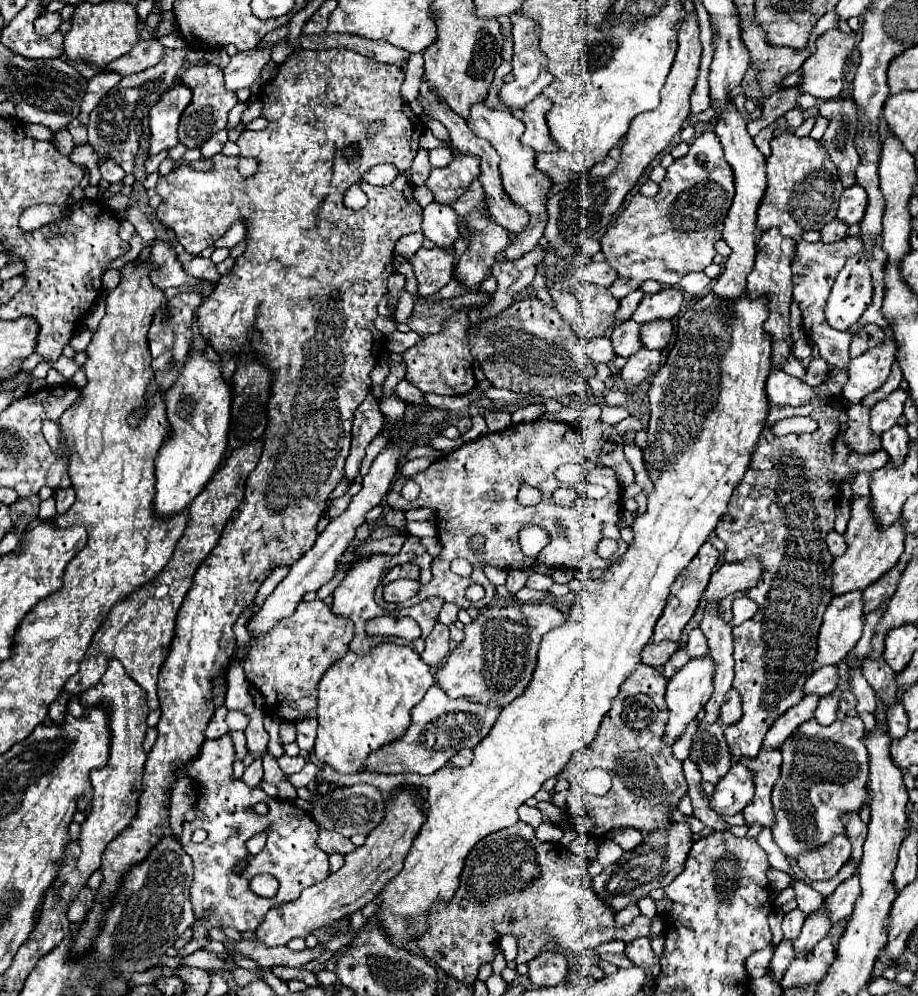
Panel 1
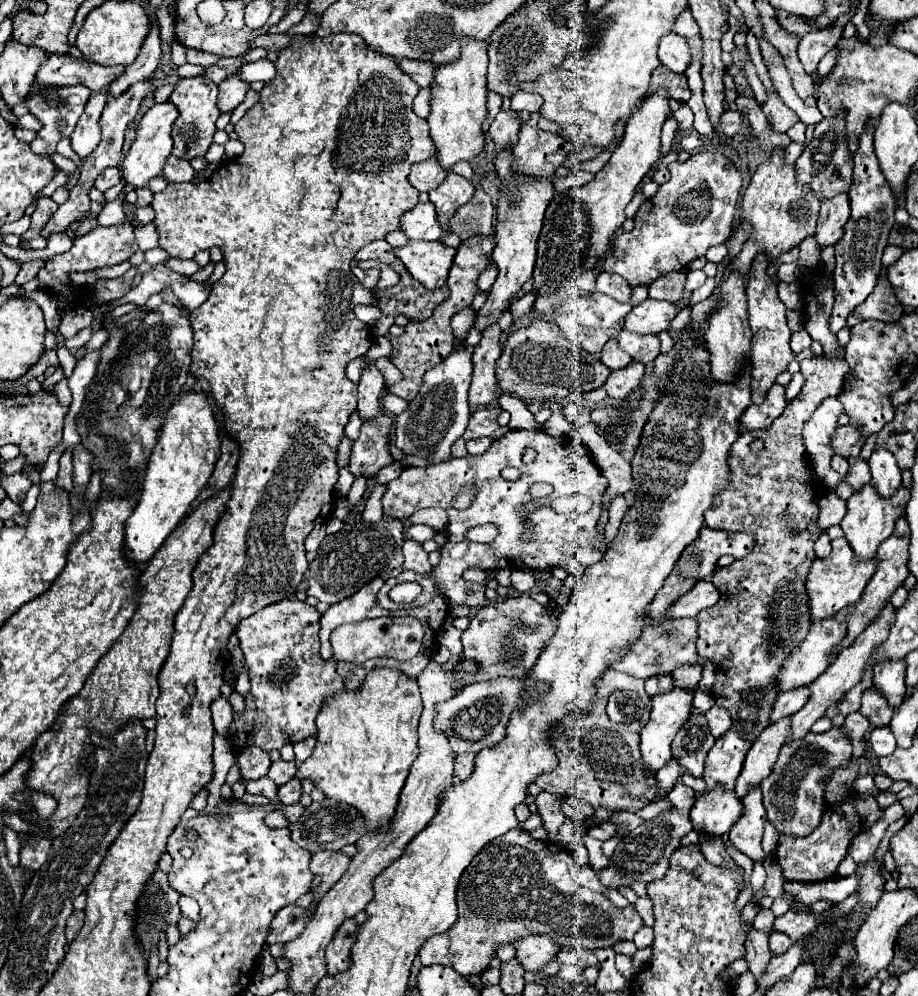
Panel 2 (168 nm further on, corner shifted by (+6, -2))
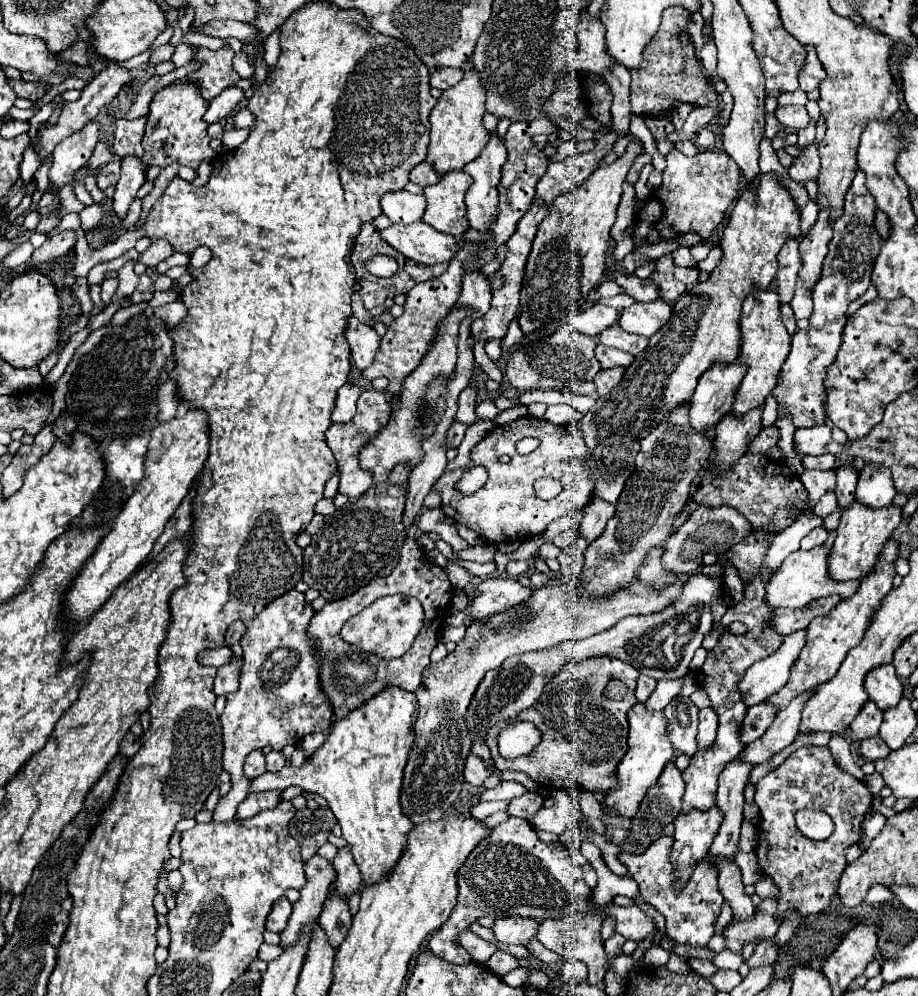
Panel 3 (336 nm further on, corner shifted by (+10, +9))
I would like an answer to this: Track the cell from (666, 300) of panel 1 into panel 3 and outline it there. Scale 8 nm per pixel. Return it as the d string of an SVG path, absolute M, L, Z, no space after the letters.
M660 299L652 303L638 303L622 311L618 323L626 333L652 337L672 315L672 307Z

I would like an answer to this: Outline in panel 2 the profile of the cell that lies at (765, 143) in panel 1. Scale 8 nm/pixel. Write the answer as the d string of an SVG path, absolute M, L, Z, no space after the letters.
M768 92L768 100L762 104L762 110L766 112L770 128L776 132L786 132L798 122L798 116L782 102L778 92Z

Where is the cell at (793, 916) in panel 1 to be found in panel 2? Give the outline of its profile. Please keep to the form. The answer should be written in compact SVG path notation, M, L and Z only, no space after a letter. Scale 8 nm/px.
M774 930L774 932L770 934L770 948L772 948L772 954L782 954L782 952L786 952L790 946L792 946L792 940L788 940L788 936L786 936L784 932Z

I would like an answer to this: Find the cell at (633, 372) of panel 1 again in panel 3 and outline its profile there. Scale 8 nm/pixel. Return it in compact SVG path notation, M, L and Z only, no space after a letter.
M606 369L606 371L600 371L594 377L598 397L606 397L622 381L622 375L624 375L624 369Z

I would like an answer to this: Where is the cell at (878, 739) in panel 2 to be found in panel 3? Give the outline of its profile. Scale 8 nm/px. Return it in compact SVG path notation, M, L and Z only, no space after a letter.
M872 737L872 741L862 741L860 745L860 753L864 759L870 759L870 761L876 761L876 759L884 759L888 757L890 749L888 745L884 745L884 741L880 741L880 737Z

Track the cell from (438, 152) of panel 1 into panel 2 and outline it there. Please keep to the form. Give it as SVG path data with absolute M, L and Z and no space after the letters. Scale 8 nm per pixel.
M436 156L418 162L412 166L410 170L410 182L420 190L420 192L428 192L432 188L436 188L444 178L446 178L446 170L440 168L440 162L436 160Z

